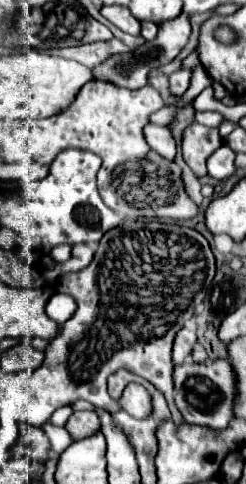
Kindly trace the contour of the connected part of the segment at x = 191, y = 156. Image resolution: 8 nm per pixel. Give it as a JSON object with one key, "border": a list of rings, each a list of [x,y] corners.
{"border":[[[192,122],[182,132],[182,156],[198,178],[208,174],[206,160],[220,146],[222,146],[222,136],[218,134],[218,128],[208,128],[198,122]]]}

